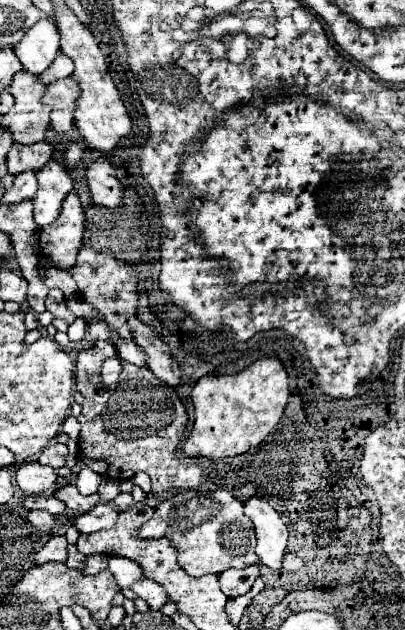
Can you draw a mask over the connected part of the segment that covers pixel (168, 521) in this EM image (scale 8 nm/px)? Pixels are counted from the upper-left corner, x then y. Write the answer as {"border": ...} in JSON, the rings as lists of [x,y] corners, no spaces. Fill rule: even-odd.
{"border":[[[222,489],[214,493],[192,493],[192,495],[178,493],[172,499],[162,501],[156,507],[156,515],[142,525],[138,535],[142,539],[158,539],[158,537],[172,539],[174,547],[178,549],[180,567],[184,567],[184,571],[192,577],[208,573],[220,575],[232,567],[246,569],[248,565],[260,563],[258,555],[254,553],[254,527],[244,517],[242,501]],[[216,537],[220,537],[222,541],[216,541]]]}

